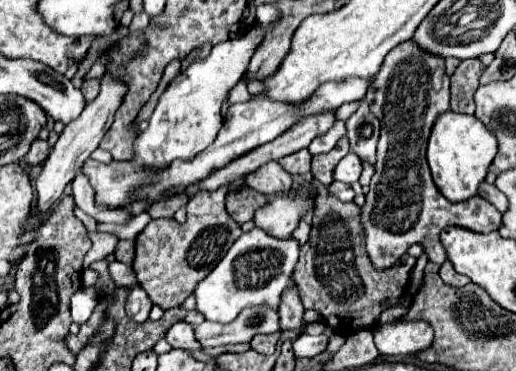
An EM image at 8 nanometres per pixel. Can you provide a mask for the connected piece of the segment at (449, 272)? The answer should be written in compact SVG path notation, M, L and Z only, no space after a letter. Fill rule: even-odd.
M445 260L445 262L441 264L439 274L441 274L443 282L445 282L445 284L449 284L449 286L465 286L465 284L469 282L469 278L467 278L467 276L463 276L463 274L455 272L455 268L449 264L449 260Z

